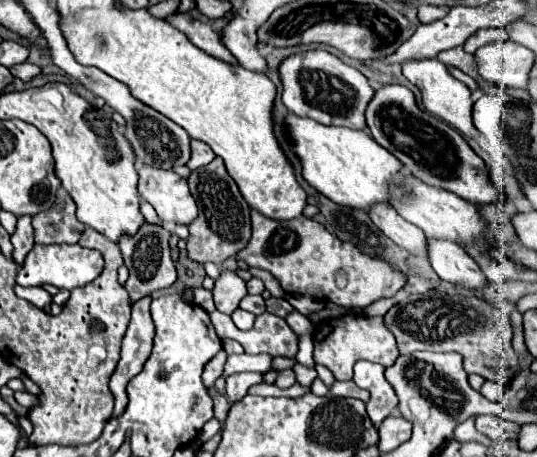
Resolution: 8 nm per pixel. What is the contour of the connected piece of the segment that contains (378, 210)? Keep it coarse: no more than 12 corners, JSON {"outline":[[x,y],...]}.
{"outline":[[378,204],[372,222],[400,248],[428,254],[424,232],[392,206]]}

